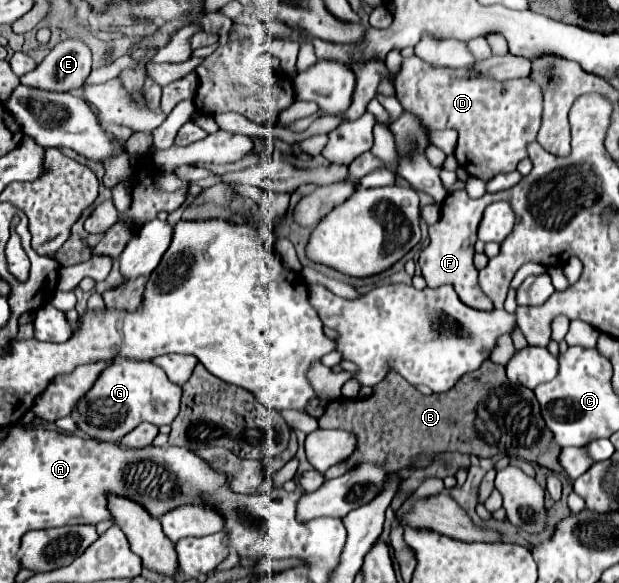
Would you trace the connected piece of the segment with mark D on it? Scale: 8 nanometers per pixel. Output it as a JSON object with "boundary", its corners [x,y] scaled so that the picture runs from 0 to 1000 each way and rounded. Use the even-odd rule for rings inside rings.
{"boundary":[[[672,94],[653,101],[646,125],[637,132],[640,166],[649,184],[679,204],[688,221],[737,221],[740,249],[733,269],[756,300],[792,310],[805,297],[834,290],[850,262],[850,249],[866,242],[872,221],[876,166],[872,149],[856,136],[792,139],[763,136],[753,118],[704,118]]]}

